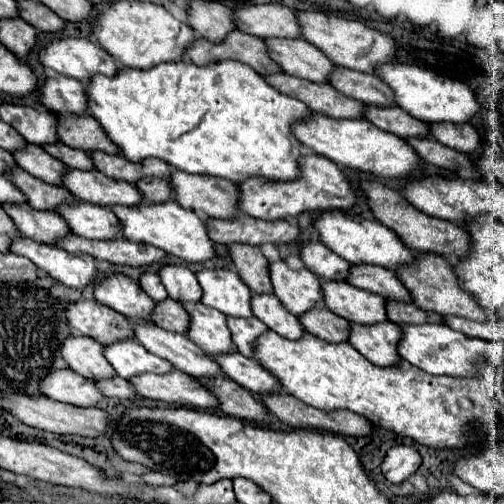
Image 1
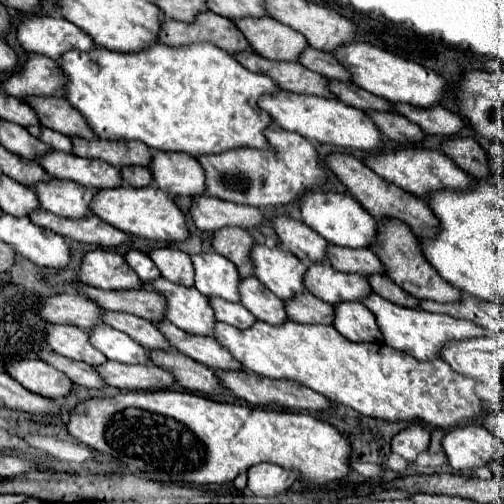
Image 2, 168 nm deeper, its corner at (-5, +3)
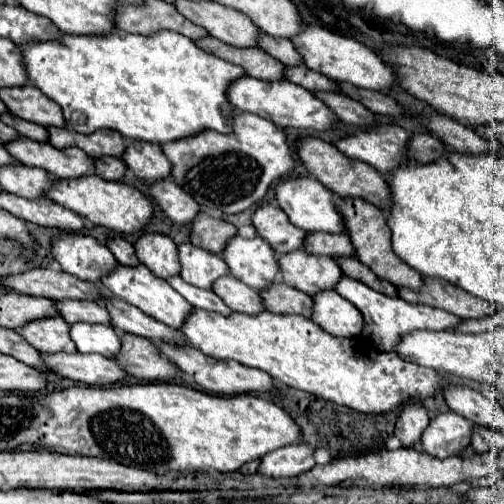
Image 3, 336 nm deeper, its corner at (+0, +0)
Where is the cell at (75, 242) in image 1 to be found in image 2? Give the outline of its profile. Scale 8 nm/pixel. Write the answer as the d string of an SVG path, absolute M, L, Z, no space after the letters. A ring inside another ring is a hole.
M34 210L28 216L36 226L50 228L60 236L68 236L82 244L94 244L98 248L112 248L130 240L128 234L116 230L114 226L102 222L96 216L86 216L84 220L68 220L46 210Z

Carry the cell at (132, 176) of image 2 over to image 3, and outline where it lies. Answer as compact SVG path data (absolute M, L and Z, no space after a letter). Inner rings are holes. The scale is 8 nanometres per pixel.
M107 157L107 159L95 159L95 173L107 181L121 181L125 177L127 165L121 159Z

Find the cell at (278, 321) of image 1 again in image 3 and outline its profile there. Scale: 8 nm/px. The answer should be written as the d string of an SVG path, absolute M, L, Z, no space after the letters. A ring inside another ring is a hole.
M233 275L217 279L215 281L215 293L227 303L227 307L231 307L237 313L259 315L261 311L265 311L265 305L263 305L259 291L247 287L245 283L235 279Z

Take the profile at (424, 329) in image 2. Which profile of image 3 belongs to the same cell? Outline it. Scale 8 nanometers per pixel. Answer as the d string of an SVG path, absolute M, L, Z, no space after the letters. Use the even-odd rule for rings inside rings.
M343 277L339 281L337 287L339 295L345 297L347 301L351 301L365 319L365 327L363 327L363 337L369 337L373 341L373 345L379 351L395 351L395 347L399 345L403 335L409 335L415 329L435 329L435 331L453 331L459 325L459 317L457 315L449 315L447 311L439 311L435 307L423 307L423 305L411 305L405 303L403 299L391 299L383 293L377 293L373 289L369 289L365 283L359 283L355 279L347 279Z

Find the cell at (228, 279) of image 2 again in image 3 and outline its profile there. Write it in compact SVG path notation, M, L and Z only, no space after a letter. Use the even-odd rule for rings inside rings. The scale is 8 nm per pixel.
M191 243L179 245L179 261L183 267L181 277L187 283L207 291L213 291L213 283L219 277L229 275L229 267L219 255L203 251Z

